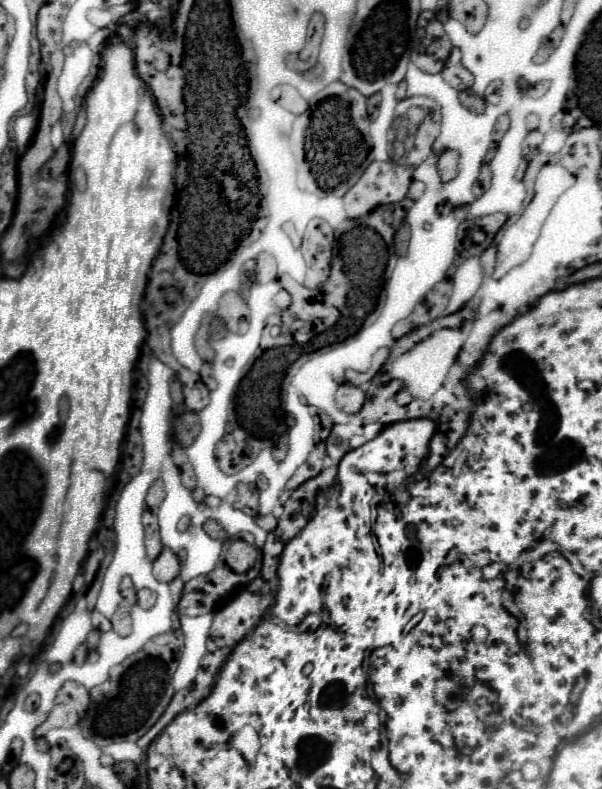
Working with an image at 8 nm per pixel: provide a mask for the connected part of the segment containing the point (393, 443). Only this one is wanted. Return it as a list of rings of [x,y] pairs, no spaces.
[[[412,419],[386,425],[382,429],[382,441],[390,445],[390,449],[386,449],[386,461],[402,461],[402,465],[386,465],[382,473],[398,469],[404,471],[406,477],[412,477],[428,453],[432,435],[434,423],[430,419]]]

